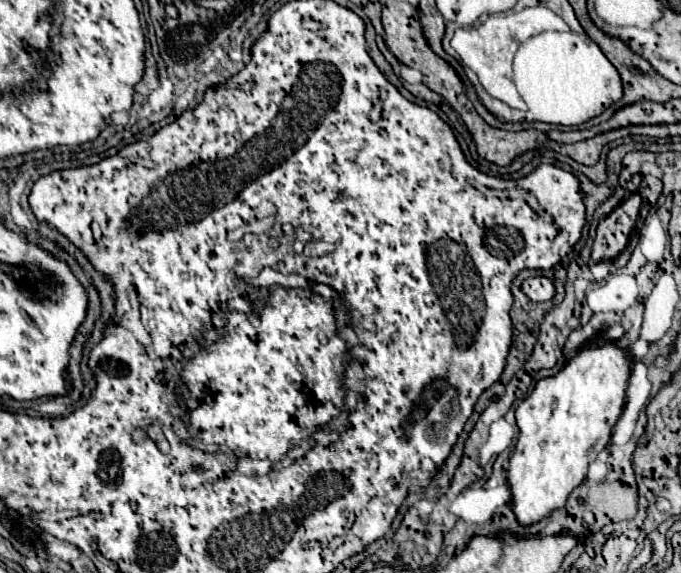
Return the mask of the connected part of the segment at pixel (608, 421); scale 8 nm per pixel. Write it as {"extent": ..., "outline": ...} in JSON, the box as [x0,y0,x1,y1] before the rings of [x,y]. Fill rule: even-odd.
{"extent":[507,343,631,527],"outline":[[[601,343],[597,349],[579,349],[571,361],[555,375],[541,379],[533,393],[517,407],[519,441],[517,453],[511,455],[507,465],[507,481],[511,489],[513,513],[521,527],[529,527],[549,517],[555,509],[567,503],[569,493],[579,487],[587,475],[587,467],[599,451],[603,451],[611,439],[611,431],[623,411],[625,387],[631,373],[631,357],[625,349],[615,347],[615,343]]]}

